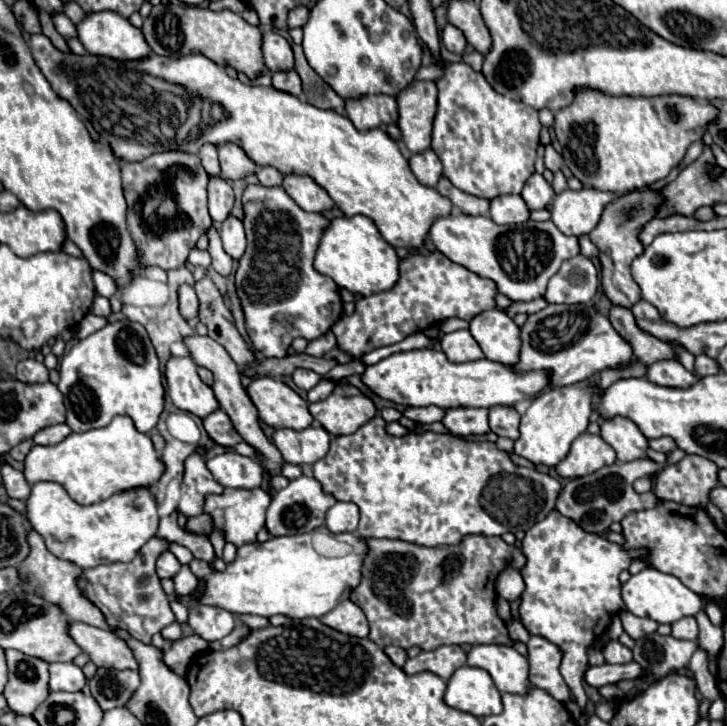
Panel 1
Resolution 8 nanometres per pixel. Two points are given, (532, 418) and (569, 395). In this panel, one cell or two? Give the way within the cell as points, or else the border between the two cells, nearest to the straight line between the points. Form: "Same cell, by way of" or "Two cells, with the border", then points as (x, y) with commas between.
Same cell, by way of (537, 419), (559, 419)

